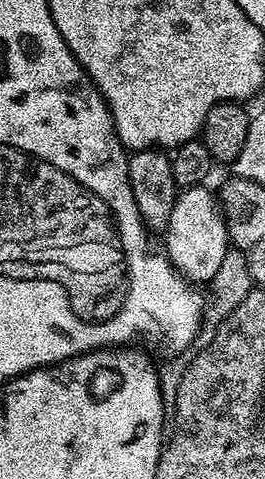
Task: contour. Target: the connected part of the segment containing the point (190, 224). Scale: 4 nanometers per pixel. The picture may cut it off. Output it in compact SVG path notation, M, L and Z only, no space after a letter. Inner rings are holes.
M205 185L184 188L173 202L171 221L163 232L163 251L169 263L182 279L194 285L212 284L215 273L219 273L219 265L223 265L223 257L231 249L218 196L207 188Z

